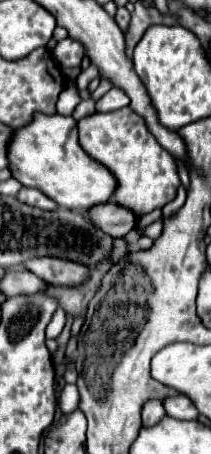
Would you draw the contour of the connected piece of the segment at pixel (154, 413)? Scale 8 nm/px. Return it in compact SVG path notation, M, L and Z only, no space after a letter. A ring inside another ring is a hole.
M150 400L150 404L146 404L144 410L142 410L142 424L144 424L144 428L152 428L152 426L156 426L164 416L166 416L166 410L164 410L162 402Z

